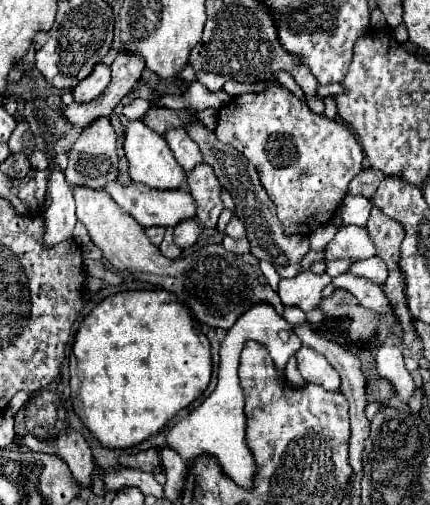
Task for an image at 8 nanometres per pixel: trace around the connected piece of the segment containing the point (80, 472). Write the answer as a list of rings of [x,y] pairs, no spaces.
[[[67,432],[59,436],[55,442],[41,442],[35,440],[35,436],[27,434],[21,436],[21,446],[25,446],[29,452],[53,452],[61,456],[71,472],[73,478],[79,482],[81,488],[91,488],[91,472],[93,472],[93,456],[79,432]]]

